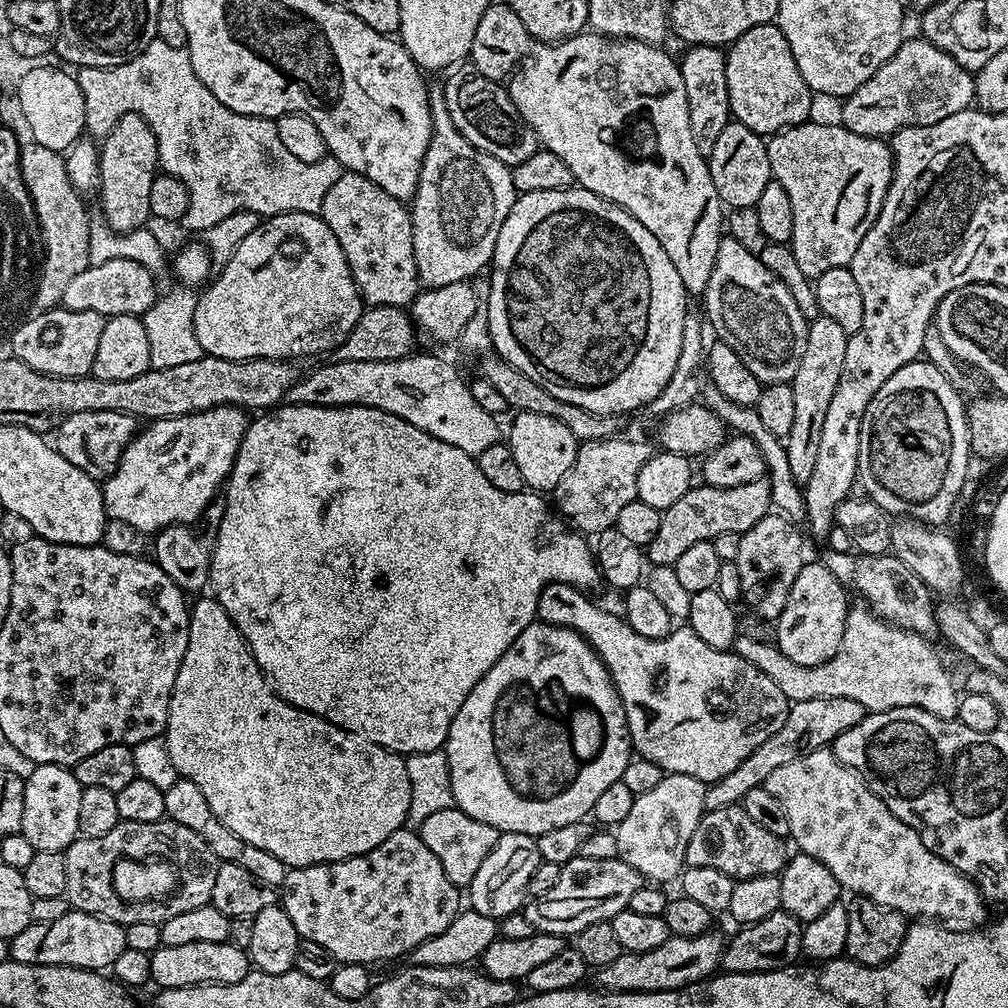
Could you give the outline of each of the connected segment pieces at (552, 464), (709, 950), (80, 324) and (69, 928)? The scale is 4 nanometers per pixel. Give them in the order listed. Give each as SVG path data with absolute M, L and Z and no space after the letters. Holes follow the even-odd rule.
M517 411L512 425L506 428L506 443L518 462L525 485L533 493L551 493L562 482L566 470L574 466L578 441L558 418L546 418L546 414L530 414ZM508 436L508 437L507 437Z
M709 930L697 936L669 935L662 946L645 952L624 952L614 962L595 973L601 989L606 992L673 992L687 984L697 984L721 967L725 941Z
M63 306L49 308L40 316L15 325L11 355L44 375L87 377L94 366L94 354L98 354L105 319L102 314L94 314L94 310L70 310Z
M69 910L62 918L49 924L33 923L22 930L22 934L10 941L11 959L27 964L61 964L71 968L108 970L112 963L129 947L130 940L125 925L115 924L94 914Z

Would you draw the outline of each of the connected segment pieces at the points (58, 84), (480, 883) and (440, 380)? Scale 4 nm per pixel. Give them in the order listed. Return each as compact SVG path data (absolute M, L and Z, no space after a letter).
M34 67L15 87L15 99L32 129L34 143L63 153L85 133L85 98L75 75L63 67Z
M505 832L501 835L500 841L486 854L486 862L482 862L482 867L478 874L474 874L470 885L472 892L472 902L470 908L478 914L503 918L512 912L519 912L523 909L528 896L528 883L530 874L542 862L540 848L537 837L518 834L517 832Z
M413 354L402 360L336 360L331 363L314 369L305 380L304 377L297 379L290 393L291 403L317 404L323 408L357 404L386 410L418 426L418 430L426 430L426 434L442 442L450 442L475 457L501 439L502 428L496 425L495 418L476 401L467 382L446 361L439 360L436 356Z

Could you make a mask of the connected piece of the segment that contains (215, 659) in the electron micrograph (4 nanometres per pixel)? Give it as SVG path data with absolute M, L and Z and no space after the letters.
M215 598L200 600L191 605L188 614L188 649L182 658L182 666L178 666L178 678L174 678L174 690L168 707L168 727L164 729L164 741L170 750L170 762L174 762L177 777L194 782L198 790L206 797L206 806L222 822L222 826L234 830L242 842L250 842L250 846L258 846L258 850L266 850L274 854L288 868L305 868L311 864L333 864L336 860L349 860L351 856L361 856L374 846L382 846L390 834L401 831L405 827L410 810L410 778L406 778L406 759L401 753L391 752L381 744L375 744L359 736L357 732L347 732L344 728L324 720L321 716L310 714L301 708L295 708L276 693L264 679L258 662L252 657L248 643L234 626L230 614L222 610L220 602Z

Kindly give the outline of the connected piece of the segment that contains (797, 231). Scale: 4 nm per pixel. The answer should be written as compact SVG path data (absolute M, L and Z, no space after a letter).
M805 122L794 128L783 128L767 141L772 179L781 184L794 209L794 234L790 247L802 274L815 278L826 270L846 268L851 265L862 238L874 226L884 205L892 182L894 157L891 147L883 139L854 134L843 123L812 124Z

